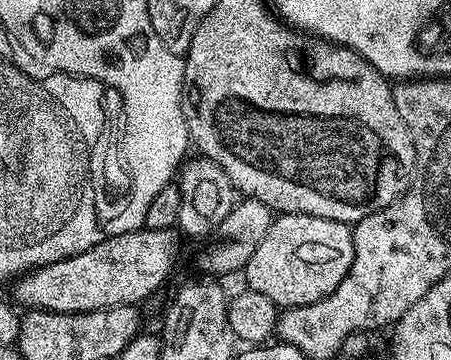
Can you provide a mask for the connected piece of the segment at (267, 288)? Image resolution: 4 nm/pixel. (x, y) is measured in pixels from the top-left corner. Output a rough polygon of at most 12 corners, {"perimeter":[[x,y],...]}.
{"perimeter":[[279,214],[245,286],[308,306],[350,275],[353,230]]}

